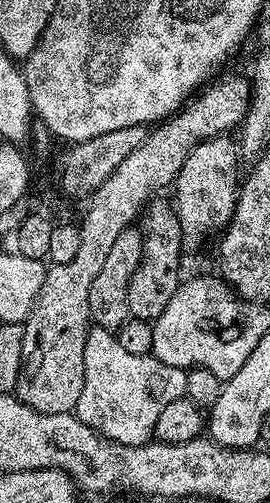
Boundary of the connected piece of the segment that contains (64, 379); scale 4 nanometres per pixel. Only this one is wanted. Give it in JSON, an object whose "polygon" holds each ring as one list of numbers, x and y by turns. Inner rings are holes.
{"polygon":[[249,77,226,78,209,86,182,109,155,125,140,148,131,152,120,168,116,168,116,172,89,195,85,203,86,215,78,226,80,249,75,258,68,260,68,264,51,265,47,269,44,284,34,302,34,311,24,323,24,356,16,396,28,404,28,408,41,414,77,411,80,391,84,389,84,340,92,325,88,288,92,288,92,280,100,273,100,268,104,268,104,259,116,236,133,223,130,221,137,214,139,217,143,213,151,199,161,195,158,193,165,186,166,189,173,187,180,168,184,168,184,160,188,160,196,144,204,144,204,140,221,134,229,135,233,126,234,129,241,127,246,119,252,93]]}

